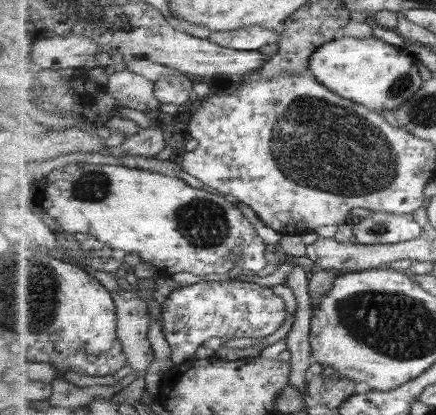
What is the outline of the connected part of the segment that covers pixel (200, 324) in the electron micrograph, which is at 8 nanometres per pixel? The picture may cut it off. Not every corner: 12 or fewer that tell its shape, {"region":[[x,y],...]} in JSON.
{"region":[[238,279],[200,281],[163,302],[176,364],[205,340],[267,338],[289,312]]}

